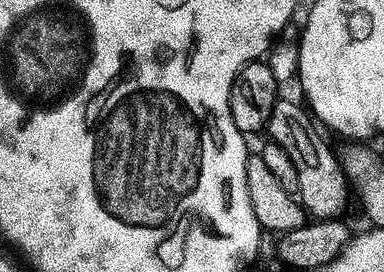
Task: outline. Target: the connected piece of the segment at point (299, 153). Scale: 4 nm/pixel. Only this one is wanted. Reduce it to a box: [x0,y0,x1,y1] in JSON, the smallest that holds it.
[267,99,351,221]

